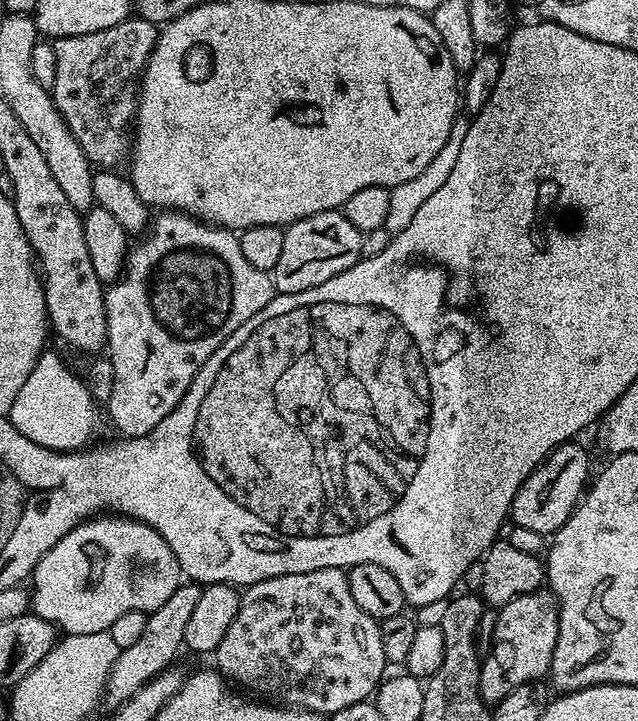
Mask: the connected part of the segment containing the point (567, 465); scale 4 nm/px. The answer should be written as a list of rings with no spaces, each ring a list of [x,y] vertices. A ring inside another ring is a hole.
[[[580,442],[560,444],[529,474],[526,482],[522,482],[518,494],[514,494],[511,523],[526,530],[534,530],[546,538],[551,537],[568,521],[589,484],[587,450]]]

